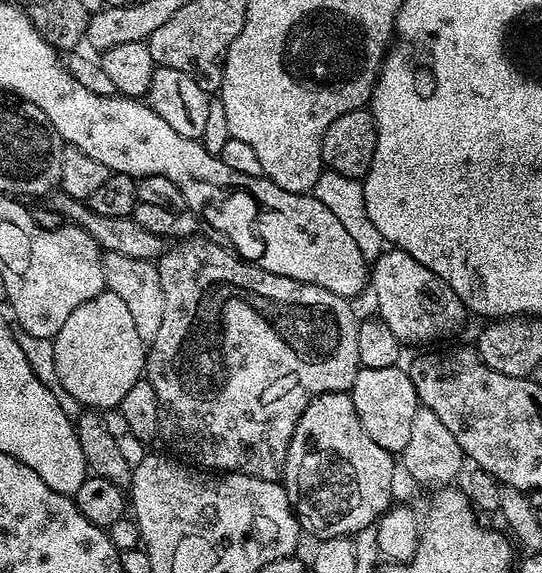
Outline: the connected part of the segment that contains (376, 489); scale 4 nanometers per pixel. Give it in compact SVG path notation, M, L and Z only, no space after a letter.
M351 392L323 393L315 397L306 411L302 411L298 427L294 427L282 478L301 530L307 536L309 533L315 539L323 539L352 537L363 529L373 528L393 504L392 484L396 481L398 465L392 461L395 461L393 454L378 447L378 443L366 435L366 427L362 427L362 419L358 419L358 411L354 411Z

